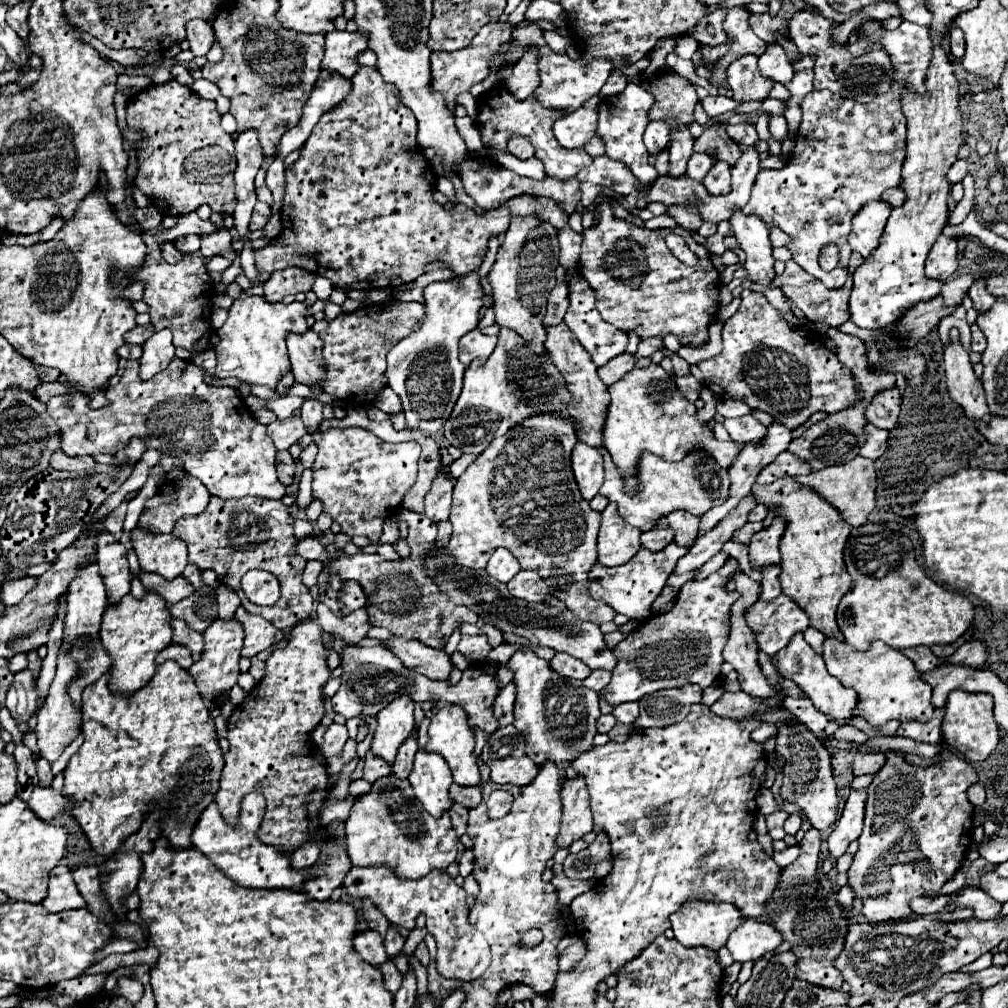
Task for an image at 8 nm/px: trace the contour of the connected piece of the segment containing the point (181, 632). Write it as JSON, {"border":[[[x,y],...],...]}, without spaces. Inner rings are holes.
{"border":[[[172,618],[172,620],[170,620],[170,626],[172,626],[172,632],[174,632],[172,644],[186,646],[186,648],[190,648],[192,652],[202,652],[202,646],[204,646],[202,634],[196,634],[196,630],[190,630],[190,628],[186,626],[186,622],[180,620],[180,618]]]}

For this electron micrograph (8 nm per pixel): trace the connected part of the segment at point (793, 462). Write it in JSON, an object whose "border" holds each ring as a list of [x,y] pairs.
{"border":[[[788,450],[778,454],[776,460],[772,464],[768,464],[760,476],[758,476],[758,484],[770,484],[778,478],[784,478],[784,476],[800,476],[800,474],[810,474],[812,468],[808,466],[808,462],[804,462],[802,458],[790,454]]]}

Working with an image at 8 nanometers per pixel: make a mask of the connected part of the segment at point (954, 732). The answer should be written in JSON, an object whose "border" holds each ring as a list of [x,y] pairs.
{"border":[[[962,690],[950,692],[946,700],[946,716],[942,722],[944,742],[954,750],[958,750],[970,762],[986,760],[1000,742],[1000,730],[992,710],[994,710],[994,702],[990,694],[982,694],[982,692],[974,694],[974,692],[962,692]]]}

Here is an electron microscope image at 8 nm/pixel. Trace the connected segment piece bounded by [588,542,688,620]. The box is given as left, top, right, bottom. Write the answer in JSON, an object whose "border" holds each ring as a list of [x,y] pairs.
{"border":[[[668,544],[664,550],[660,552],[650,552],[646,548],[640,550],[640,554],[636,554],[636,558],[632,558],[632,562],[624,564],[624,566],[616,566],[616,568],[606,568],[596,564],[590,570],[590,578],[588,578],[588,590],[592,594],[594,600],[602,600],[608,606],[612,606],[618,614],[624,614],[628,618],[636,618],[636,620],[648,620],[652,616],[652,602],[660,596],[668,576],[674,572],[676,562],[686,554],[688,550],[680,550],[680,546]]]}

